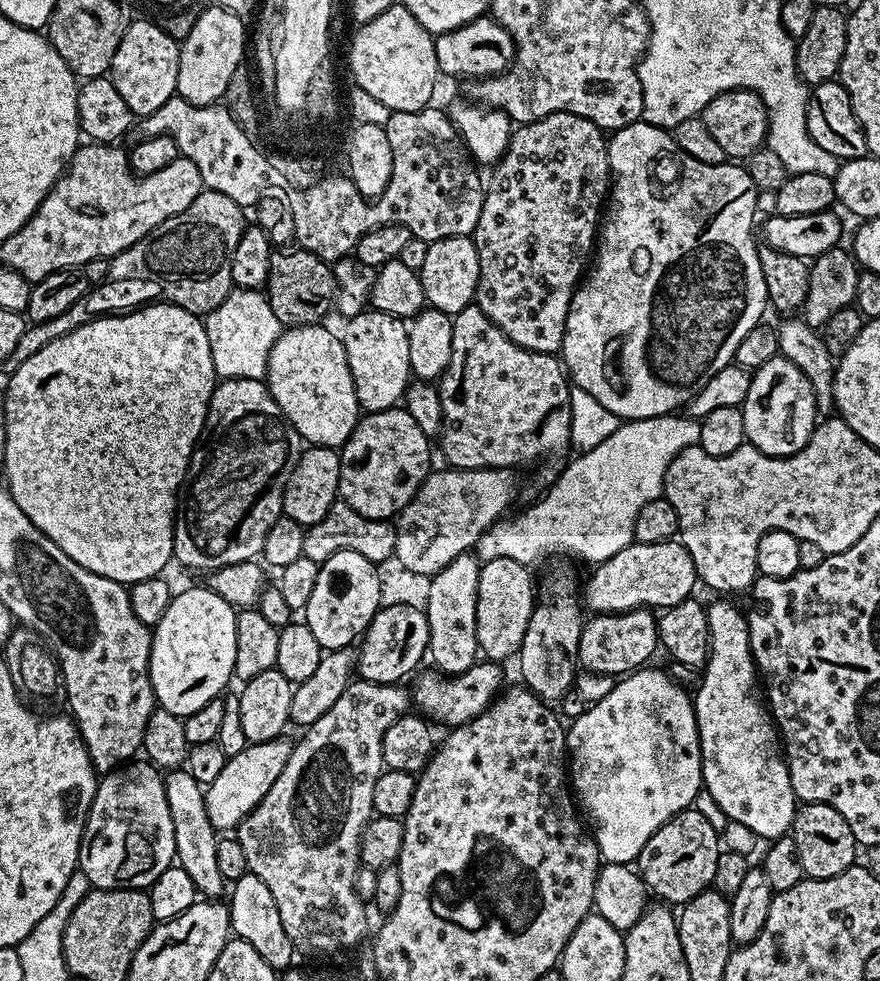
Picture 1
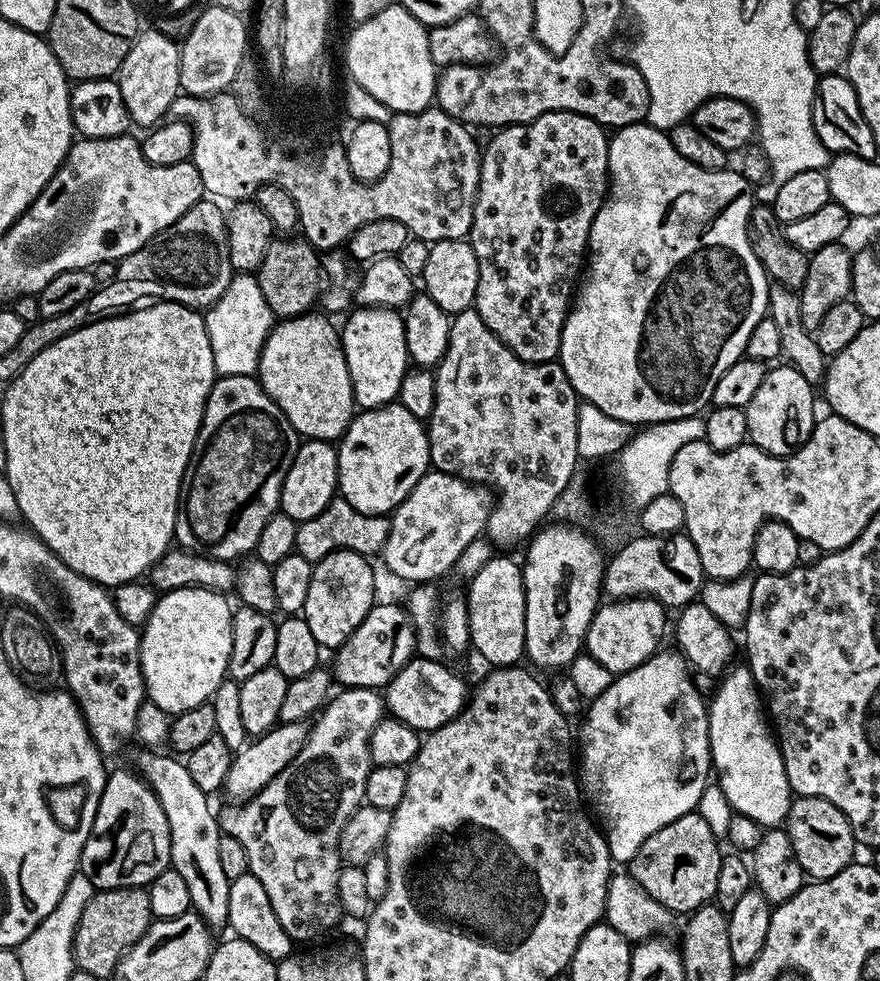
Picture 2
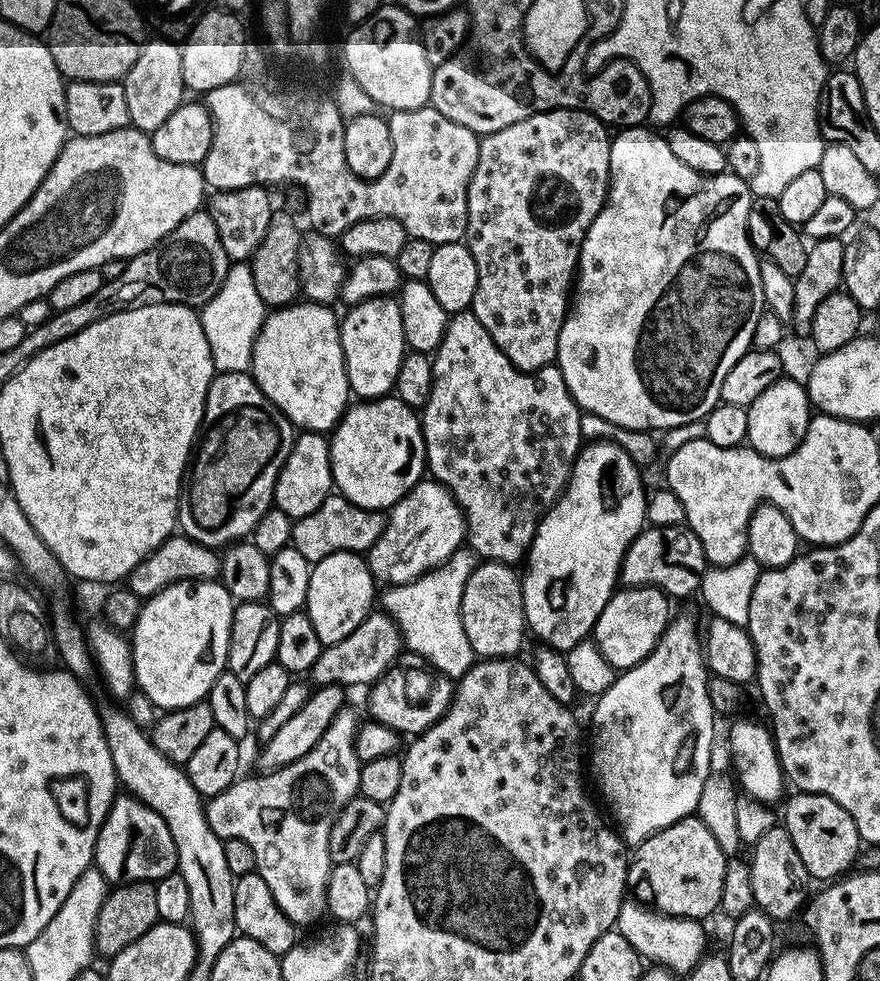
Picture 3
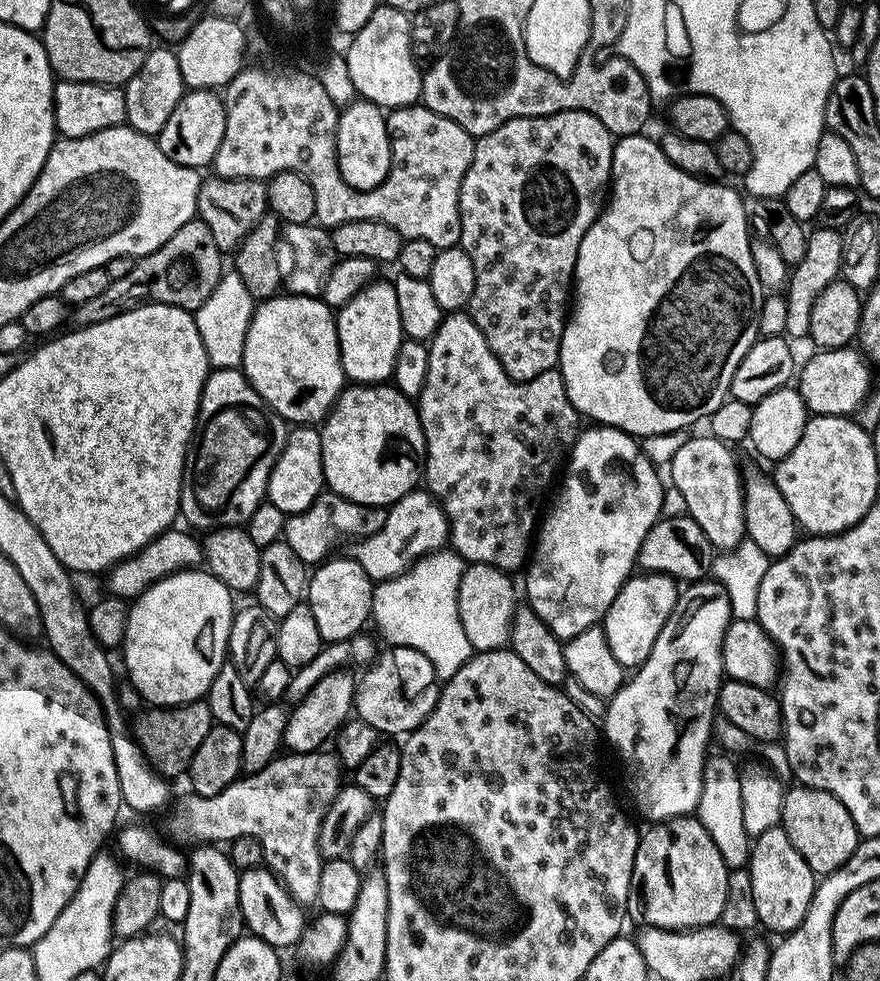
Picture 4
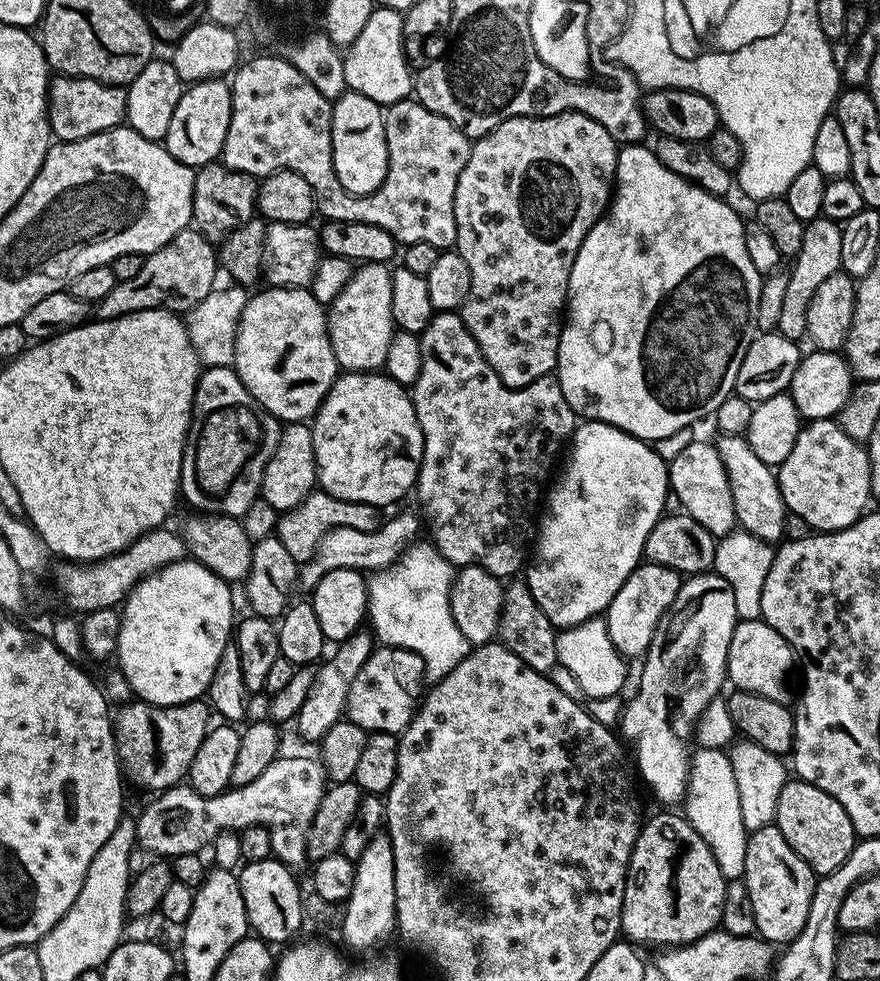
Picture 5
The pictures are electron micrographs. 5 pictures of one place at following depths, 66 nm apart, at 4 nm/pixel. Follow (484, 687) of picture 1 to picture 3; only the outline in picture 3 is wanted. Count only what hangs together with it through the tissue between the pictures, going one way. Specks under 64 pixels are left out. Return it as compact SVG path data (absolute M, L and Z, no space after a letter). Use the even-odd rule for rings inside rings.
M415 654L405 655L371 685L367 713L371 719L382 722L401 734L419 734L444 717L452 700L453 681L446 676L433 674L427 667L420 668L420 664L422 665L421 657Z

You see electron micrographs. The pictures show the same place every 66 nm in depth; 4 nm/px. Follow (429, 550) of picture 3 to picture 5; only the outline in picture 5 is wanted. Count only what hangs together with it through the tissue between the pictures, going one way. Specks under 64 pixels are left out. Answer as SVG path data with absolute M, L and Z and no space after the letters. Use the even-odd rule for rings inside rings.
M400 512L396 517L385 519L384 525L378 530L367 532L366 530L350 530L349 528L335 528L318 542L318 550L314 550L314 558L310 558L298 572L298 580L305 589L311 590L318 586L318 582L330 570L342 570L353 568L356 572L371 574L380 572L386 566L390 566L411 544L417 543L422 528L422 520L419 515L412 512Z

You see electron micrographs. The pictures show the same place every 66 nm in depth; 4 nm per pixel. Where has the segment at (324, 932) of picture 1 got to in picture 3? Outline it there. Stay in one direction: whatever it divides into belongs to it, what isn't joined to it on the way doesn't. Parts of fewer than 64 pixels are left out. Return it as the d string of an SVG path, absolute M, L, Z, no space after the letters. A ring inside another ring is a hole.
M345 706L340 709L310 754L275 772L264 772L260 776L245 775L222 790L222 794L211 797L206 804L210 830L214 830L214 834L218 834L223 841L242 838L242 842L250 842L256 859L256 872L264 879L266 886L270 886L274 900L288 921L297 926L319 925L319 920L325 919L328 910L326 882L333 866L330 858L330 830L346 802L350 802L360 791L361 763L356 753L356 733L360 731L362 720L350 708Z

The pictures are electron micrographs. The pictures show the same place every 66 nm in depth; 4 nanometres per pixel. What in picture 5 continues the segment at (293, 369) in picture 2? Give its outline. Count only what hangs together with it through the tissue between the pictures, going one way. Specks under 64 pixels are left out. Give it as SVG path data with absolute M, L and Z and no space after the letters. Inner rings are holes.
M268 286L265 289L265 292L260 292L257 296L252 294L247 297L247 304L240 316L234 363L236 373L246 390L250 390L254 399L277 420L311 421L338 375L325 305L319 304L308 288Z

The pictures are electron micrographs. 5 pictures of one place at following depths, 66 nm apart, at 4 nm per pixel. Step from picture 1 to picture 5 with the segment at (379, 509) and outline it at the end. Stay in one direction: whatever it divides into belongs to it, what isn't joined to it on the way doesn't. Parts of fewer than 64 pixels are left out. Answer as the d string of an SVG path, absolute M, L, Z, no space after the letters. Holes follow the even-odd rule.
M383 371L349 372L337 375L332 388L310 424L314 434L314 458L319 487L334 498L366 502L377 506L392 504L416 487L416 475L424 453L424 435L416 417L409 389L394 382Z

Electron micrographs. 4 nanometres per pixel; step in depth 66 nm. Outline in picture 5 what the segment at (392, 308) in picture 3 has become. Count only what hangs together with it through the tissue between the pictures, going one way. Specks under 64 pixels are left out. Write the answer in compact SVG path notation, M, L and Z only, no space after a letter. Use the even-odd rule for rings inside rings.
M361 263L353 271L342 294L327 309L328 333L336 363L349 372L383 369L394 335L392 317L392 273L388 264Z

